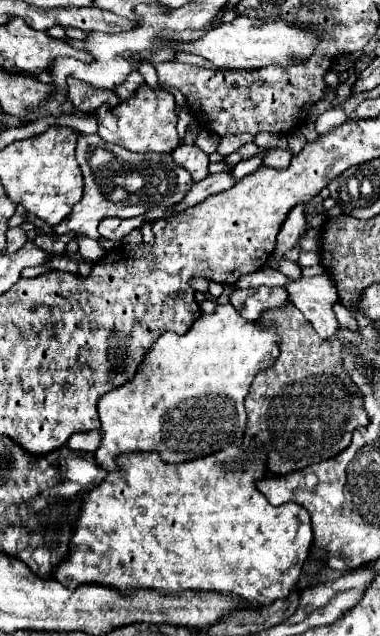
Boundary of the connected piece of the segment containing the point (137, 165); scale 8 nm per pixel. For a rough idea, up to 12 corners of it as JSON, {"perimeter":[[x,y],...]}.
{"perimeter":[[81,134],[85,194],[57,234],[99,238],[107,216],[181,202],[195,184],[171,154]]}

